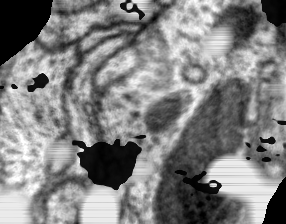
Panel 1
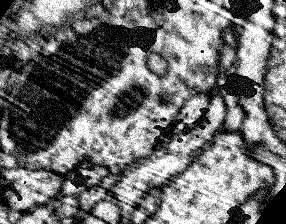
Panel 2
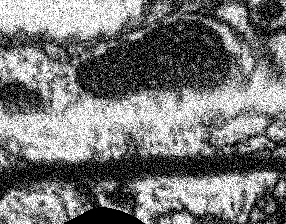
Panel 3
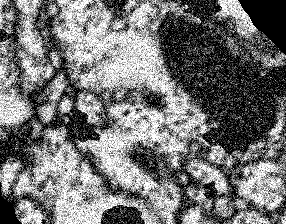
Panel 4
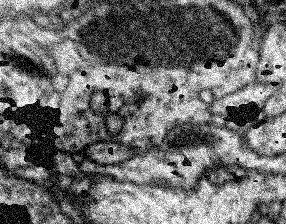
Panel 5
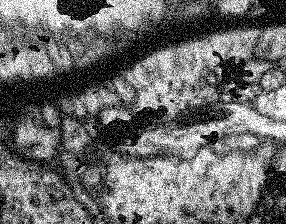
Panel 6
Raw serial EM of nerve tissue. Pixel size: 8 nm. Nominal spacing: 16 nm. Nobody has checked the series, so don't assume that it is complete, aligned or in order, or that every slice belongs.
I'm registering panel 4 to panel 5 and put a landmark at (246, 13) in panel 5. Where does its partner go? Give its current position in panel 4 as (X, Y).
(282, 135)

